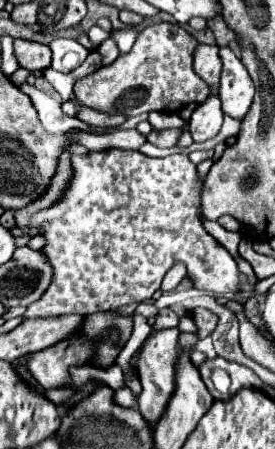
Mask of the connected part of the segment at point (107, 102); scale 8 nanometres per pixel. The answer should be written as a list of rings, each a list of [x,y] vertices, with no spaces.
[[[149,25],[139,33],[127,55],[121,55],[111,67],[101,67],[99,71],[77,81],[73,99],[62,105],[62,111],[67,116],[77,117],[77,105],[83,105],[107,115],[119,113],[131,117],[151,111],[175,113],[187,103],[203,103],[209,97],[211,87],[193,71],[193,47],[197,47],[197,41],[179,25]]]

